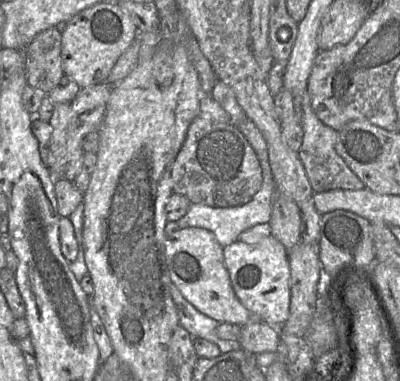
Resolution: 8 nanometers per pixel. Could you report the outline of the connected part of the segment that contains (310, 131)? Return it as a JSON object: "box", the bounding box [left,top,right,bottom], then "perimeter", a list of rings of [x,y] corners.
{"box":[294,91,365,193],"perimeter":[[[305,91],[303,95],[296,96],[294,98],[294,105],[303,128],[303,141],[298,154],[314,193],[334,189],[360,190],[365,188],[365,184],[353,173],[336,152],[335,145],[338,138],[338,131],[320,121],[312,109],[308,91]]]}

